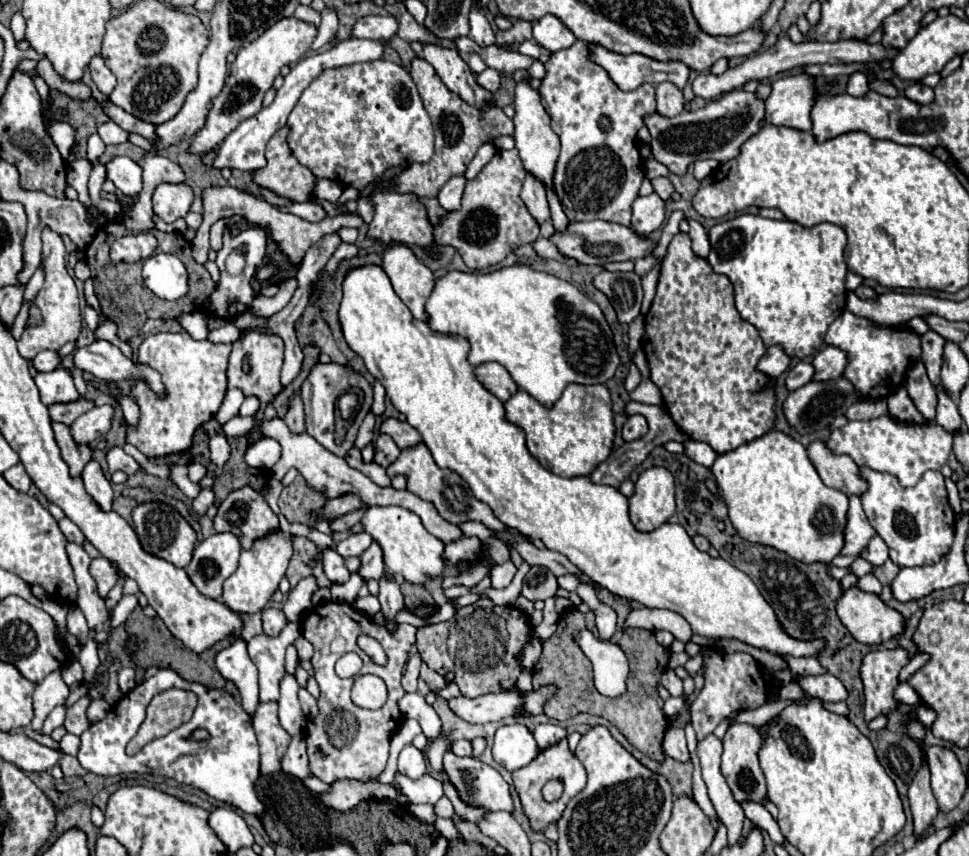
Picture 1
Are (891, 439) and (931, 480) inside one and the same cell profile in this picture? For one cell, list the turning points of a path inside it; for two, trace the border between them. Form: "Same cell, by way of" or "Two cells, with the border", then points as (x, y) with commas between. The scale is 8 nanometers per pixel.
Two cells, with the border (859, 466), (867, 465), (870, 469), (874, 469), (874, 471), (891, 473), (899, 479), (899, 482), (904, 487), (916, 485), (926, 471), (940, 470)

